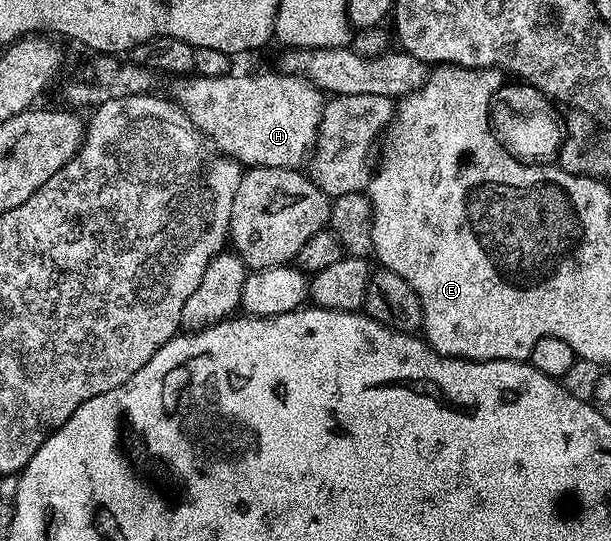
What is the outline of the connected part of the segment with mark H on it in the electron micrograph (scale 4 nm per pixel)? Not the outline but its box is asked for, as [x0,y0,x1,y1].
[174,69,325,169]

